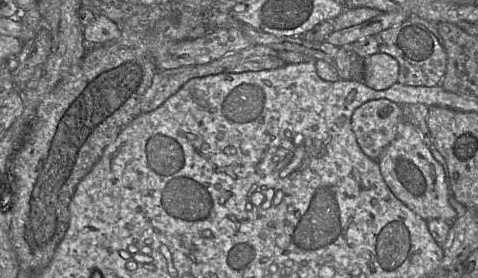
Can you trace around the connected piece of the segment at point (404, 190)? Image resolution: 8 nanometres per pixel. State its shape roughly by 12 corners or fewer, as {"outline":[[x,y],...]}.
{"outline":[[411,123],[377,163],[425,221],[452,223],[444,169]]}

